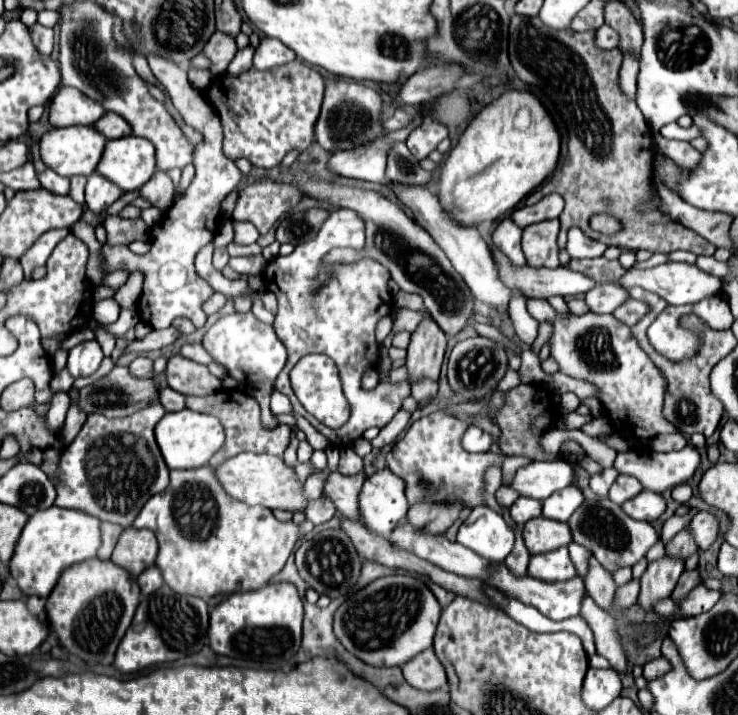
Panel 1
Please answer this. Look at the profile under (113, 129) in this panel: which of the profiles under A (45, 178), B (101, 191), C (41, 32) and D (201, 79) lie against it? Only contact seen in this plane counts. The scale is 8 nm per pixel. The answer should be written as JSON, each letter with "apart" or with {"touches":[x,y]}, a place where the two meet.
{"A":"apart","B":"apart","C":"apart","D":"apart"}

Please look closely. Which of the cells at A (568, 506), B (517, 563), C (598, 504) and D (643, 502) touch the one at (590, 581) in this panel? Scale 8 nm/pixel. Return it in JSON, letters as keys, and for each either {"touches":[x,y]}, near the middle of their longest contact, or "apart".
{"A":"apart","B":"apart","C":{"touches":[600,564]},"D":"apart"}

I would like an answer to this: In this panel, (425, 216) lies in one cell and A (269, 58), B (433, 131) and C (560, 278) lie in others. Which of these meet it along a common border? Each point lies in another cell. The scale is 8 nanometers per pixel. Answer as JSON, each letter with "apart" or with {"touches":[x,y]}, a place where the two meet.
{"A":"apart","B":"apart","C":{"touches":[499,271]}}

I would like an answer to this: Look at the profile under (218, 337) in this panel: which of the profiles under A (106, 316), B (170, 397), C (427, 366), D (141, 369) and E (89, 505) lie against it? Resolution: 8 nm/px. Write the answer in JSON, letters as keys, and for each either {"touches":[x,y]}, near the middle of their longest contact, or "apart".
{"A":"apart","B":"apart","C":"apart","D":"apart","E":"apart"}

